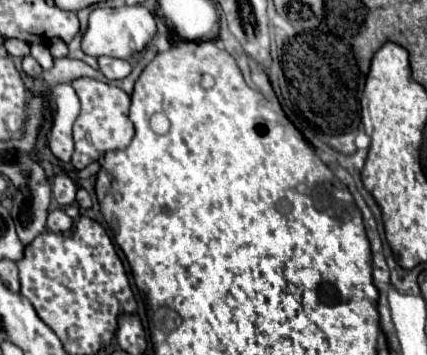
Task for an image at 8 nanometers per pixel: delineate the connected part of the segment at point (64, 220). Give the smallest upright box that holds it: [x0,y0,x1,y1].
[46,208,74,232]

